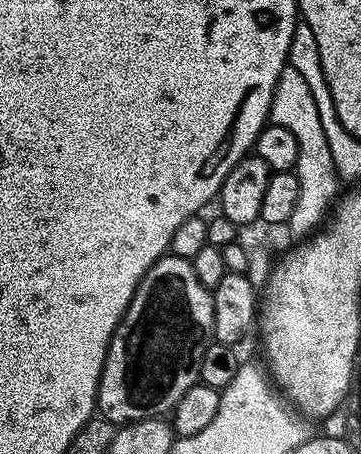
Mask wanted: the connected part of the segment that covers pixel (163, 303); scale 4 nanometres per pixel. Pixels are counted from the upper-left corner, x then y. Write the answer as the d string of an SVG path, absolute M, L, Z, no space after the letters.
M163 255L140 279L126 314L115 327L106 348L104 367L98 384L97 412L121 427L131 421L162 417L193 385L199 384L198 372L204 351L214 336L214 294L196 279L193 264L173 255Z

